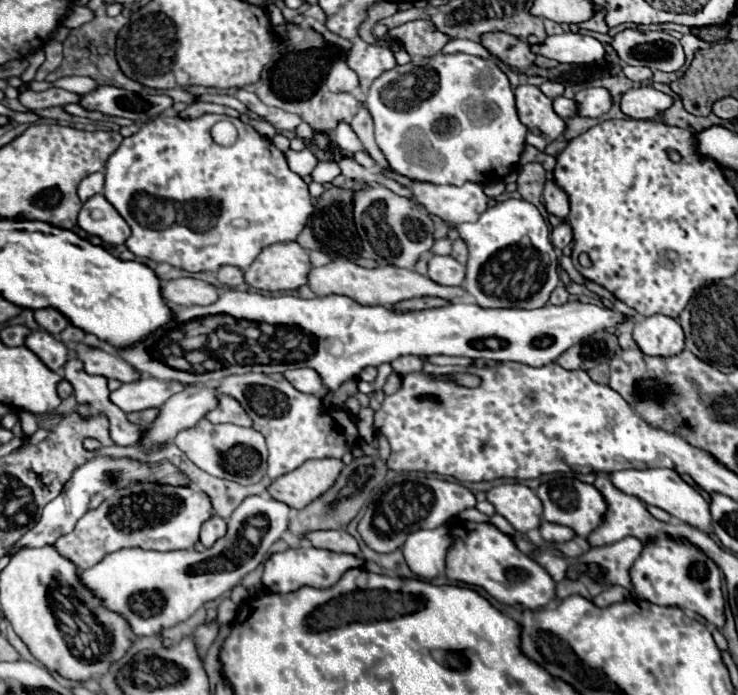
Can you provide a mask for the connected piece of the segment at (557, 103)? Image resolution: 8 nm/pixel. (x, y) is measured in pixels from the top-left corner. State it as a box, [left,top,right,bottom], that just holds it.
[553,97,577,119]

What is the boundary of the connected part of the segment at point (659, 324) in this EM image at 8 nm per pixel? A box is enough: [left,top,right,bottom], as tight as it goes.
[633,315,685,357]

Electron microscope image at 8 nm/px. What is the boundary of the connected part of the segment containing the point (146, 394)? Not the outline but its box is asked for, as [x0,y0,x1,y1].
[109,379,183,411]

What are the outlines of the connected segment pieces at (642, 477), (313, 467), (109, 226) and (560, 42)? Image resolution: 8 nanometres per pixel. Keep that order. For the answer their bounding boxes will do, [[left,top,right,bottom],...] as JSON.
[[609,469,711,531],[267,459,341,509],[77,195,131,245],[531,33,605,65]]

